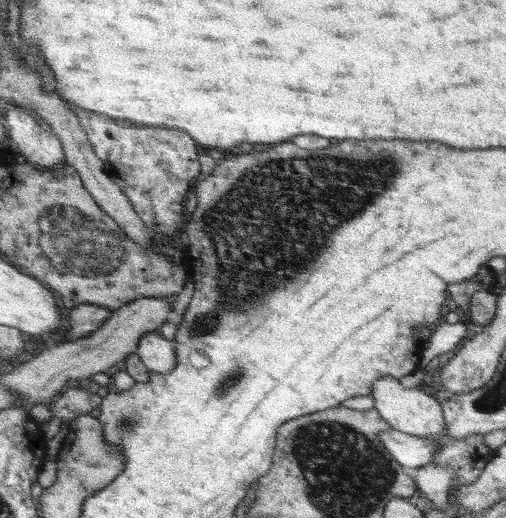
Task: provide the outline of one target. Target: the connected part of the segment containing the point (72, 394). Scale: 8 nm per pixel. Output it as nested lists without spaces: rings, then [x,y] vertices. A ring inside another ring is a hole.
[[[66,386],[47,405],[52,413],[51,419],[39,425],[45,437],[51,439],[62,428],[62,422],[70,426],[71,422],[80,415],[89,414],[91,410],[100,407],[100,396],[96,396],[88,390],[71,389]]]

